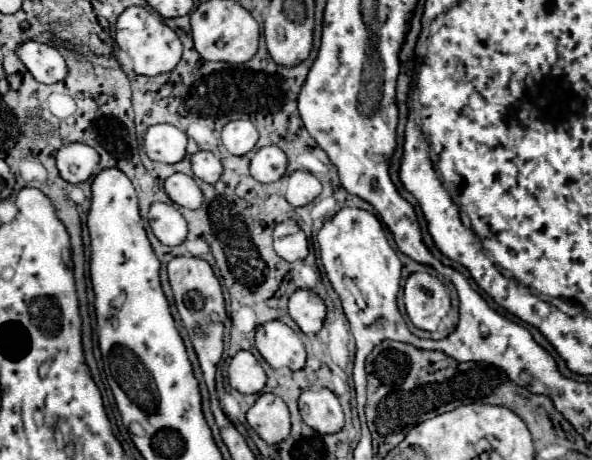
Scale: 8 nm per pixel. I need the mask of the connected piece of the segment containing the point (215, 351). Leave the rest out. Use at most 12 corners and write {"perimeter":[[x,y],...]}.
{"perimeter":[[167,265],[177,311],[197,353],[211,411],[227,317],[211,265]]}

